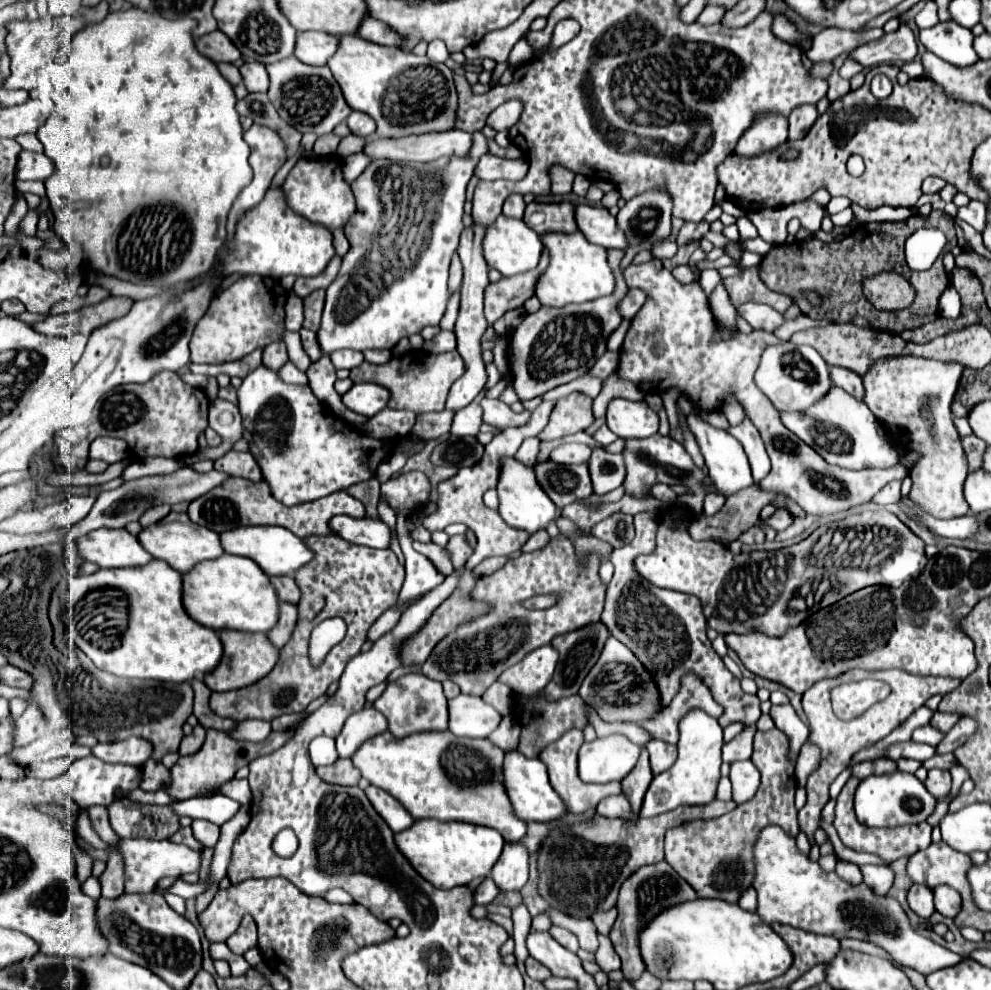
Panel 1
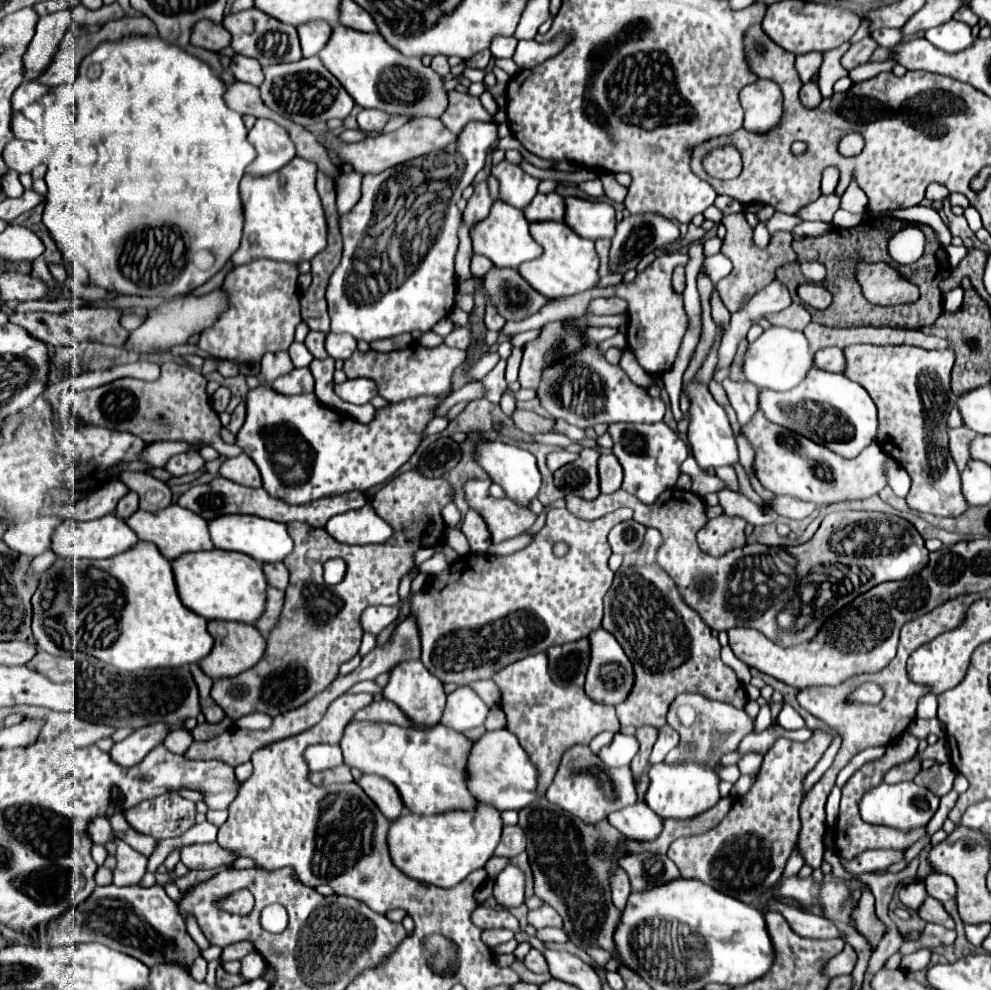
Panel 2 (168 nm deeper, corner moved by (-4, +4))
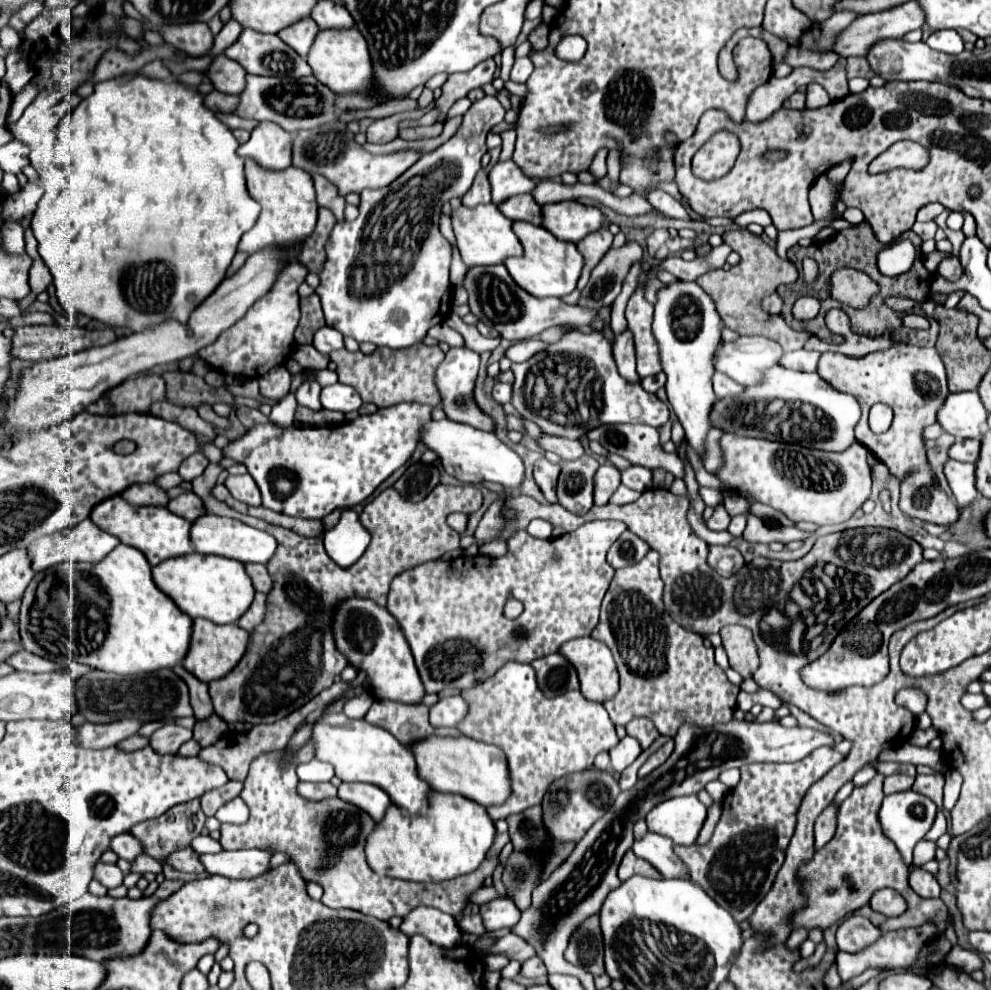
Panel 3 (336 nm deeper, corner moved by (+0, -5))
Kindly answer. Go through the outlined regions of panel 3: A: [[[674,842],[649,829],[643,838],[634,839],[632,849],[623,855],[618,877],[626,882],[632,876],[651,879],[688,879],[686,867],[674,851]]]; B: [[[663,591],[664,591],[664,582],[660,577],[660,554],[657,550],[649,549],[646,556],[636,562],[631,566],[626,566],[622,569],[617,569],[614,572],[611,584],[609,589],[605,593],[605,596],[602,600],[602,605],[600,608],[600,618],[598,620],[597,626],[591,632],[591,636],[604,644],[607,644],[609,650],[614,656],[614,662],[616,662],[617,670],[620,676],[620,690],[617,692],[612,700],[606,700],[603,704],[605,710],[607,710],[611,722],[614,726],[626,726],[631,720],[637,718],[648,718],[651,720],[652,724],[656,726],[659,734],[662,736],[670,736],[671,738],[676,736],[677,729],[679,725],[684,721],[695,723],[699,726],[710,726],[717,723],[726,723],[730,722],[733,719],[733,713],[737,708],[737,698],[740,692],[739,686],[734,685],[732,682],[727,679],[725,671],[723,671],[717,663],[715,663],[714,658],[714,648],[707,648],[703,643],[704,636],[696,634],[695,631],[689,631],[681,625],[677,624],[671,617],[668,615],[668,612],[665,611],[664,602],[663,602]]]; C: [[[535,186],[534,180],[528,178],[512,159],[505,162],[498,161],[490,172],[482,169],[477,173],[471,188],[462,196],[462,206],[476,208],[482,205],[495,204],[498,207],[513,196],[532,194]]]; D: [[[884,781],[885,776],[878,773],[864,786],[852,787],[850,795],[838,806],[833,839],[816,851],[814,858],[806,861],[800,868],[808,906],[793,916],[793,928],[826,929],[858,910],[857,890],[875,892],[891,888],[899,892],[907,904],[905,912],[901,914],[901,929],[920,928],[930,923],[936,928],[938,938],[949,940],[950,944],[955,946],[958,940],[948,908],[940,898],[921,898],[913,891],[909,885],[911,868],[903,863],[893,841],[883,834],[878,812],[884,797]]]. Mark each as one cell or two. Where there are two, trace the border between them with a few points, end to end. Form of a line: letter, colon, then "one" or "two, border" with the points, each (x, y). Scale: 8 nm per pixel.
A: two, border (632, 849), (636, 855), (645, 859), (664, 878)
B: one
C: two, border (488, 172), (487, 178), (492, 203)
D: one

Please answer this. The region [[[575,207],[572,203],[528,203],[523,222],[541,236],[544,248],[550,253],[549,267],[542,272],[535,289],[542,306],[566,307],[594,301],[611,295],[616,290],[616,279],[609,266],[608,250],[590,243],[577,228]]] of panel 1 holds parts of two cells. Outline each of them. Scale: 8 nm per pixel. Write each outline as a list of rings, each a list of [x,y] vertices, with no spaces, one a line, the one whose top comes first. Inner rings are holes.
[[[528,203],[524,211],[523,222],[538,235],[575,234],[579,231],[572,203]]]
[[[579,231],[575,234],[546,234],[541,236],[541,241],[550,253],[549,267],[542,272],[535,289],[535,296],[542,306],[560,308],[588,303],[615,292],[616,279],[609,266],[607,249],[590,243]]]

